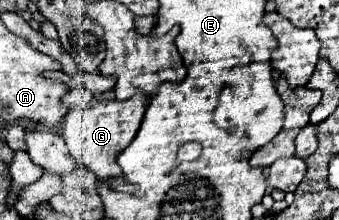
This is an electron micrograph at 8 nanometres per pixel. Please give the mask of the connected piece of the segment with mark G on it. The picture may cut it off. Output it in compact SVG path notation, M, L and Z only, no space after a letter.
M136 93L136 97L130 97L128 101L98 101L94 107L88 109L72 109L68 117L64 117L62 135L74 161L90 169L98 177L98 181L108 181L110 187L116 191L132 193L132 185L124 179L116 157L136 137L146 111L146 103L148 99L142 93Z

